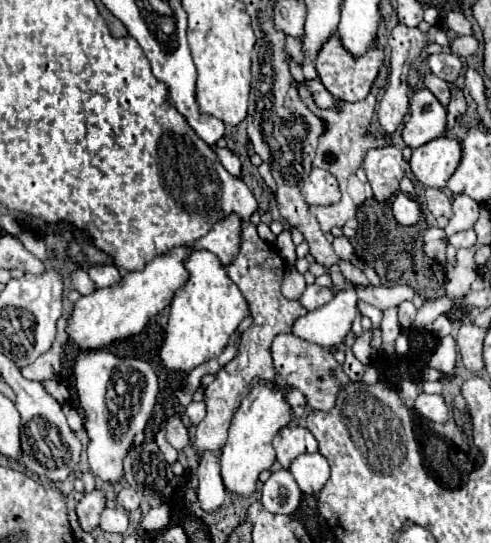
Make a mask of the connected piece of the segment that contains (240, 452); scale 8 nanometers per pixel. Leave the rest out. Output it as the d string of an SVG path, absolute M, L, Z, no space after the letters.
M260 380L250 394L242 400L238 412L232 418L228 440L220 454L220 468L222 468L222 480L226 490L236 492L238 496L250 496L256 488L258 474L262 470L270 470L270 466L276 462L276 452L272 448L272 438L294 420L294 410L288 404L288 386L280 388L276 382Z

